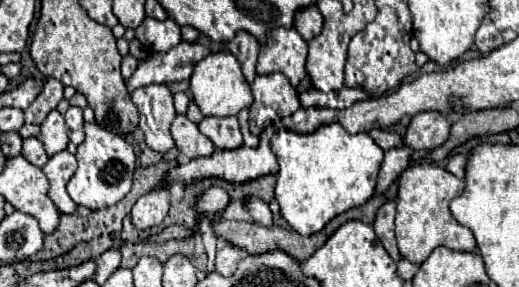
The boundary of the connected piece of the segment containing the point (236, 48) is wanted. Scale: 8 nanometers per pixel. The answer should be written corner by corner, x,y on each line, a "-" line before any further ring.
239,30
235,34
235,38
227,42
227,48
239,60
239,64
243,68
243,74
245,74
245,80
253,82
253,78
257,76
255,74
255,64
257,64
257,56
259,56
259,48
261,48
259,40
255,36
251,36
249,32

